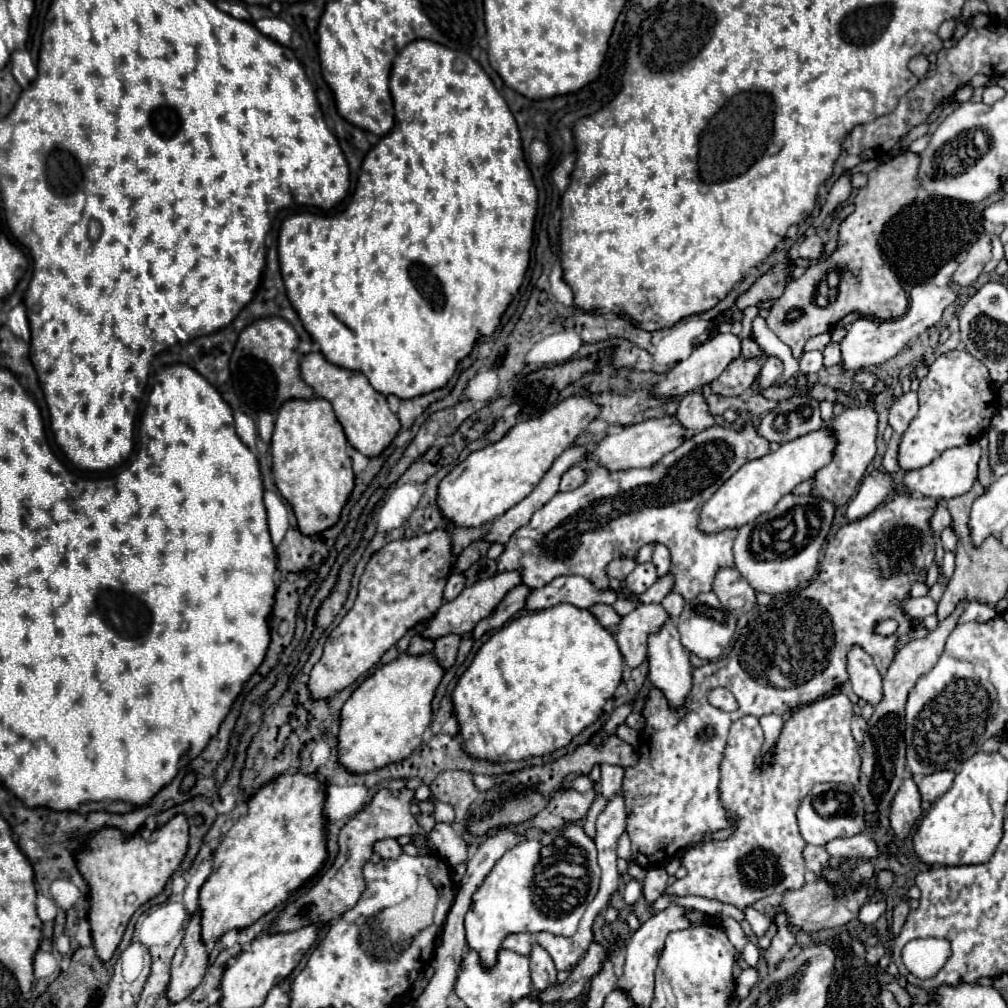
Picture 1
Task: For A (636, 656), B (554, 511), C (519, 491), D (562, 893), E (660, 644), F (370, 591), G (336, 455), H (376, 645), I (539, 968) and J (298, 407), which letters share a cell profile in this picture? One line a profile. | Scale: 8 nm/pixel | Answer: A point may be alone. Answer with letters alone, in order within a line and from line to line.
A
B
C
D
E
F H
G J
I

